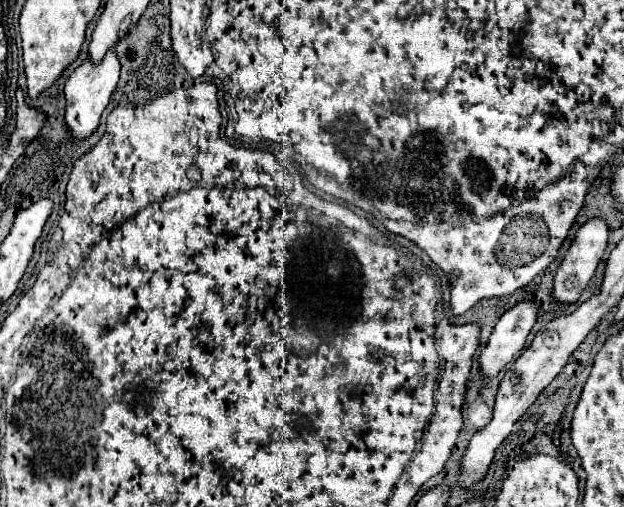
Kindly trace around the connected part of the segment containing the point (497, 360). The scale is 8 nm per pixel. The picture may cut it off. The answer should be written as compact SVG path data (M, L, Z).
M523 299L501 315L489 337L489 343L479 355L481 373L487 379L495 377L501 369L505 369L523 349L525 339L537 321L537 313L539 305L535 301Z

